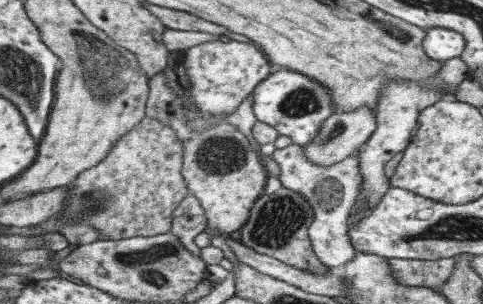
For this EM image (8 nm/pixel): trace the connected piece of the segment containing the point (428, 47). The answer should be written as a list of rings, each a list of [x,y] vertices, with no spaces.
[[[429,28],[425,30],[425,39],[421,40],[421,49],[439,63],[459,57],[465,48],[465,39],[450,29]]]

